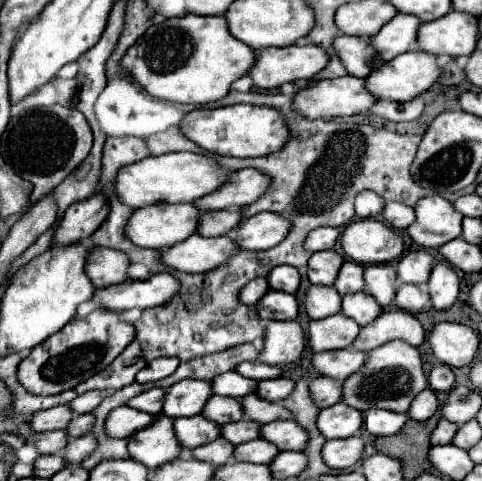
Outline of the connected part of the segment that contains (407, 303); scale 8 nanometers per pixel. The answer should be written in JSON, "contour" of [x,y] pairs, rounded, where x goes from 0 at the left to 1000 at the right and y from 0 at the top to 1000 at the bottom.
{"contour":[[[844,588],[828,593],[820,630],[828,642],[836,642],[844,651],[869,651],[869,647],[894,642],[894,622],[882,609],[882,601],[873,601],[865,593],[844,593]]]}

